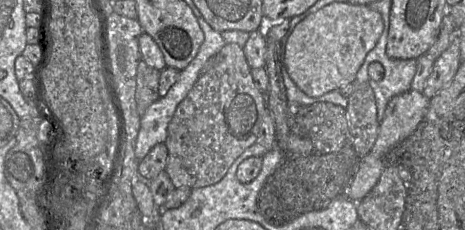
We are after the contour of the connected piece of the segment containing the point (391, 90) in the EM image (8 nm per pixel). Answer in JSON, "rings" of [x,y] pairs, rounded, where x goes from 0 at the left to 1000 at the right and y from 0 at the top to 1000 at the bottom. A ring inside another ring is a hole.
{"rings":[[[839,91],[824,126],[811,191],[787,239],[781,278],[768,313],[763,357],[789,361],[800,383],[811,461],[811,509],[819,526],[837,439],[852,413],[884,387],[884,361],[895,313],[897,265],[839,252],[830,230]],[[813,270],[824,287],[826,317],[819,343],[798,343],[791,291]]]}

